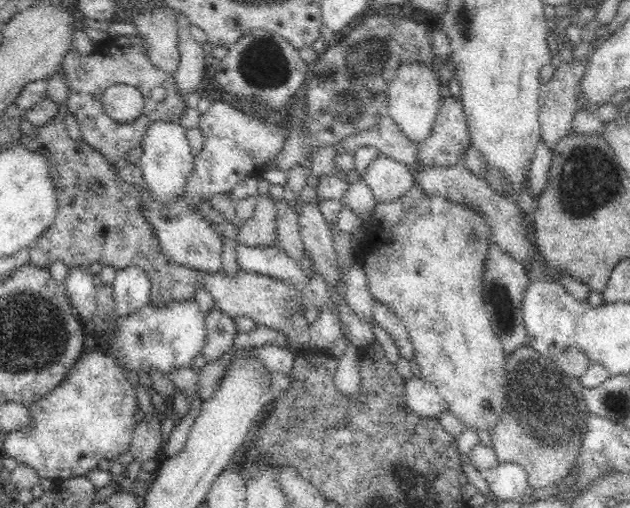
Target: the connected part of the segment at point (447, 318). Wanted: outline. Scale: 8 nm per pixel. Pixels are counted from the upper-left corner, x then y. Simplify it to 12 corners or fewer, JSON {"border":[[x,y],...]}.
{"border":[[428,195],[361,261],[463,430],[503,420],[491,232]]}

